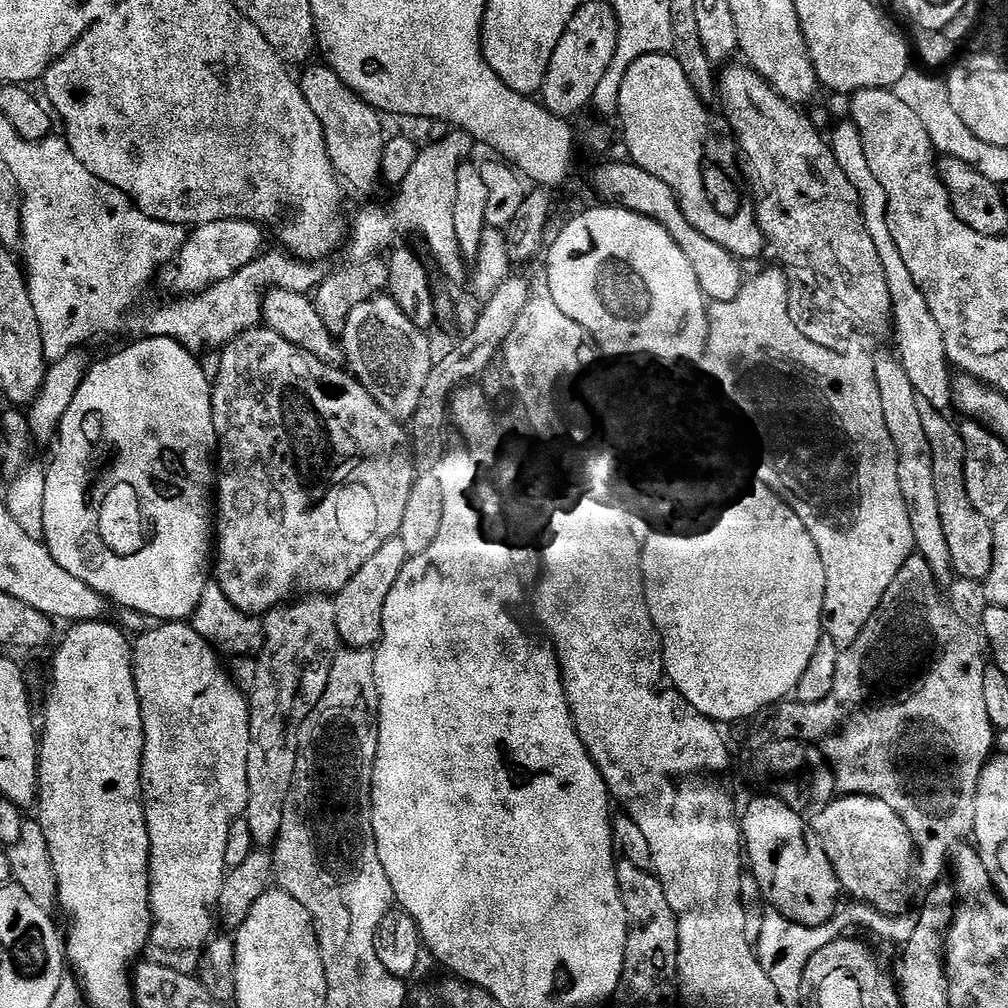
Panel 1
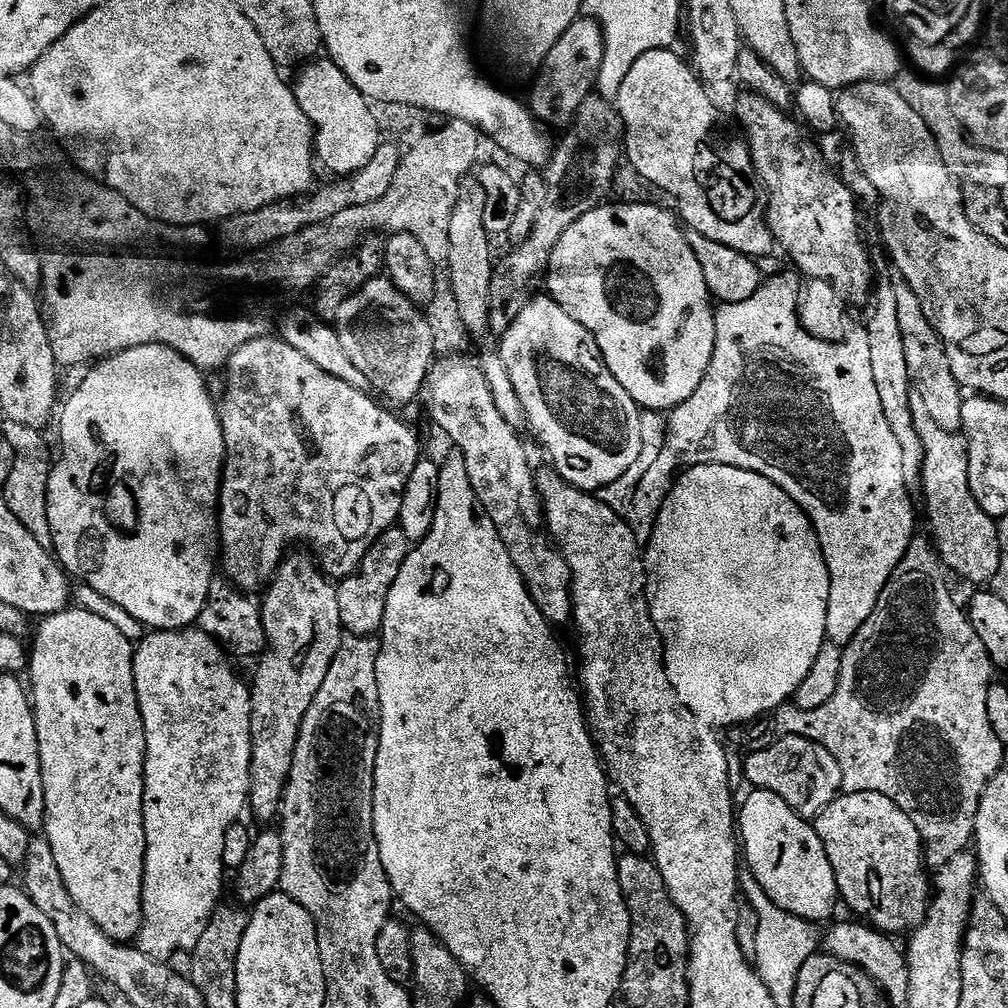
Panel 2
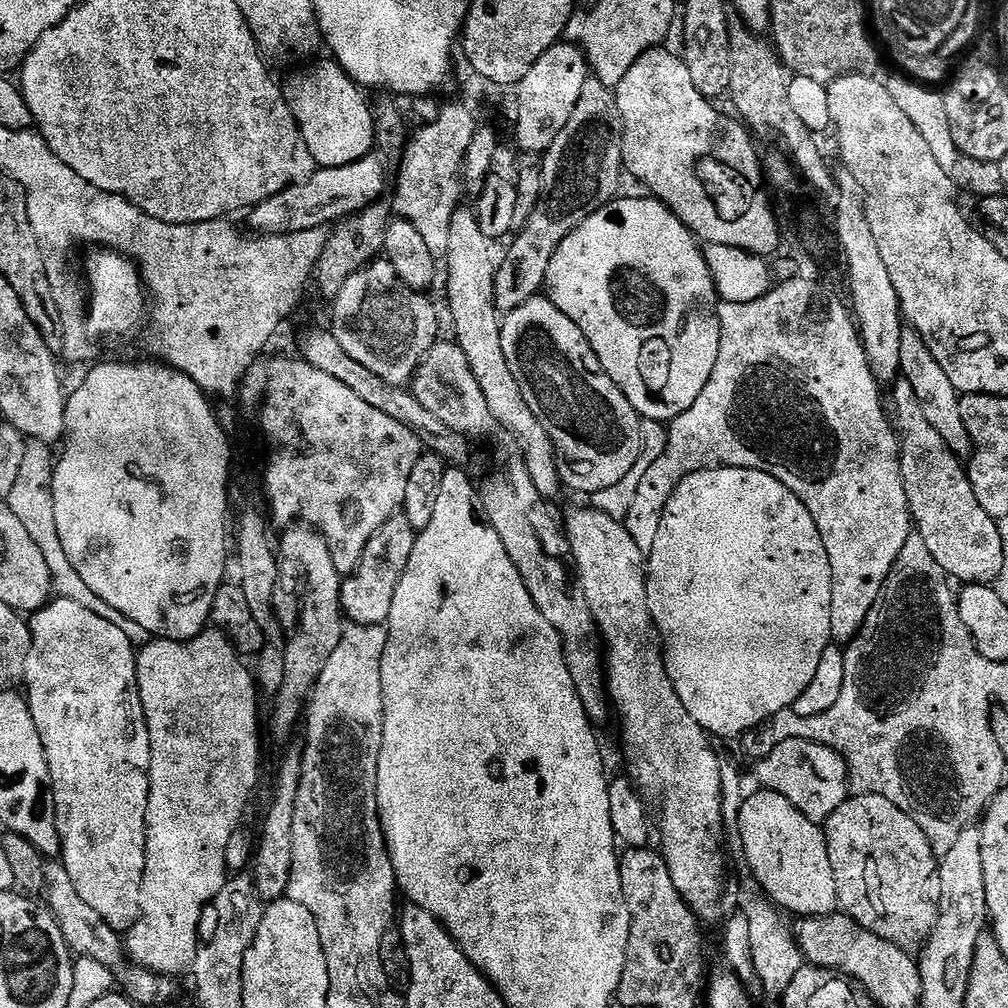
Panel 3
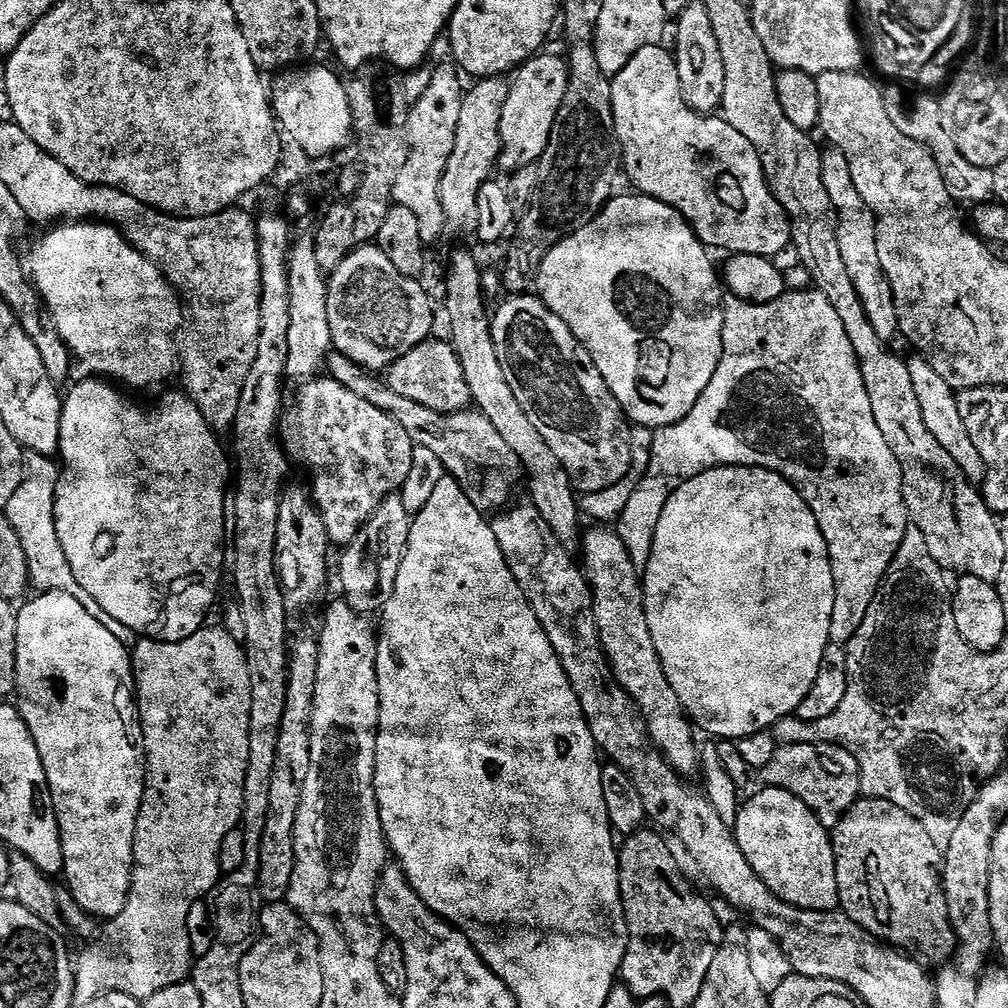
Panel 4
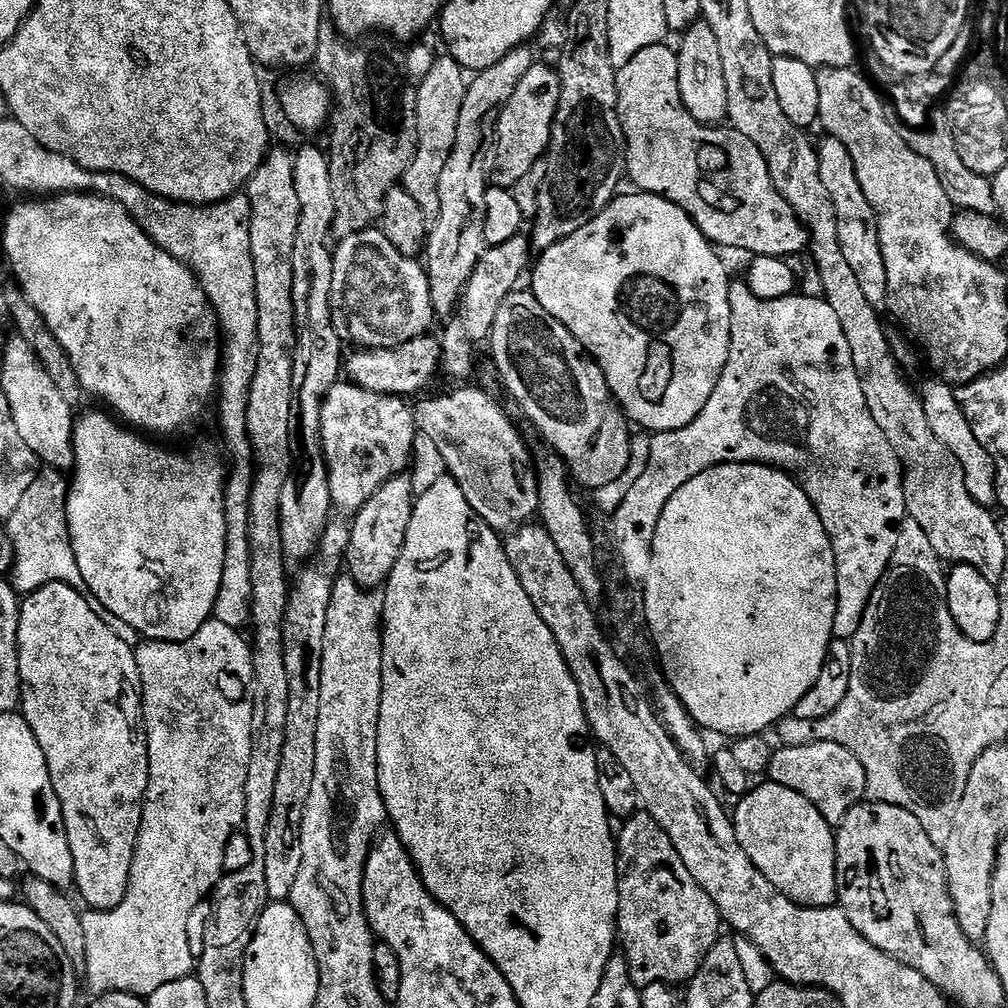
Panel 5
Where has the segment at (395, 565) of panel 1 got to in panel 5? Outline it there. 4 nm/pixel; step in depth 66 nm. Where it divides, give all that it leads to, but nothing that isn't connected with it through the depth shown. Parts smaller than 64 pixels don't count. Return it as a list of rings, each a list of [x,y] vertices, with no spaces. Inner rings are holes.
[[[401,474],[399,476],[391,476],[390,479],[377,490],[374,494],[374,498],[370,498],[370,502],[366,502],[366,506],[362,506],[362,510],[355,513],[353,520],[356,521],[351,521],[350,524],[352,533],[350,534],[350,542],[348,543],[346,572],[347,575],[351,576],[354,582],[358,582],[360,588],[380,590],[387,585],[390,574],[402,554],[402,546],[406,542],[406,530],[410,526],[413,503],[414,493],[412,491],[411,475]]]

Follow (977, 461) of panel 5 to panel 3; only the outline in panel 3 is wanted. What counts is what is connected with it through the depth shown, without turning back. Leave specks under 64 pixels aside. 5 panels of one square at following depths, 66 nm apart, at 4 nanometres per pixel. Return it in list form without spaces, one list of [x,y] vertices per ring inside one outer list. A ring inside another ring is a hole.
[[[905,326],[902,330],[900,371],[903,379],[908,380],[910,386],[914,386],[914,394],[918,394],[918,402],[922,402],[922,411],[926,414],[930,426],[934,426],[934,430],[942,434],[946,446],[950,446],[952,452],[961,458],[967,457],[973,451],[973,447],[970,434],[966,430],[966,422],[962,422],[961,393],[956,391],[954,382],[946,378],[946,370],[942,370],[938,358],[934,358],[930,346],[911,326]]]

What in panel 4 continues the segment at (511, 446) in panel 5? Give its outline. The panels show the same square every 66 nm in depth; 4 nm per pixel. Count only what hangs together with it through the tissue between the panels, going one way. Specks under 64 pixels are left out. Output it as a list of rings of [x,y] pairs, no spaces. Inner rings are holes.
[[[343,354],[329,356],[326,372],[331,379],[337,380],[339,384],[346,386],[348,390],[358,394],[360,398],[366,398],[368,402],[378,406],[383,412],[390,413],[406,430],[406,434],[410,434],[413,444],[421,448],[434,450],[434,454],[438,454],[438,458],[442,458],[445,473],[451,479],[460,483],[462,490],[470,498],[470,502],[474,502],[474,506],[479,512],[496,514],[507,509],[513,503],[512,491],[519,486],[520,480],[522,484],[526,476],[524,467],[520,464],[518,454],[510,448],[506,438],[495,429],[494,422],[485,416],[484,412],[480,410],[465,410],[462,412],[432,410],[430,406],[424,406],[422,402],[414,402],[414,398],[404,398],[402,394],[395,392],[379,375],[369,374],[360,365],[354,363],[351,358]]]

